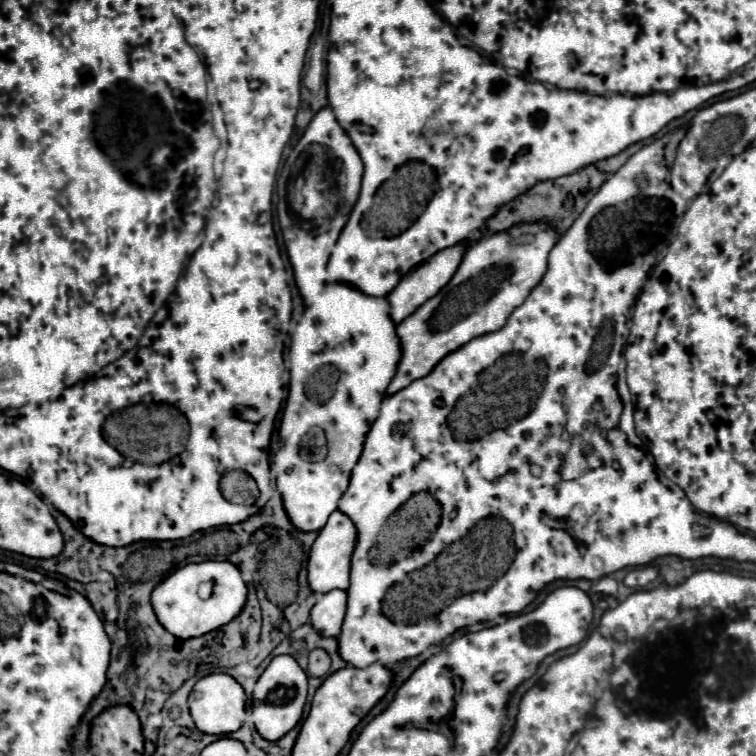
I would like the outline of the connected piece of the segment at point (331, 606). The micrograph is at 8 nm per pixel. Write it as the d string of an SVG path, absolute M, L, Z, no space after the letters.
M334 589L334 591L322 595L322 599L310 611L312 625L324 637L338 637L342 631L344 615L346 615L346 603L348 603L346 591Z

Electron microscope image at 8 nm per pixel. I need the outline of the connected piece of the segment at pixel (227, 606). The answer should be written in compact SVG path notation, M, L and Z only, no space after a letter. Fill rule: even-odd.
M204 561L186 565L174 571L152 593L152 607L156 611L158 621L164 625L166 631L176 635L178 639L200 637L228 625L234 617L240 615L246 601L248 601L248 587L240 575L240 569L230 561ZM204 581L214 583L214 591L208 601L198 597L198 585Z

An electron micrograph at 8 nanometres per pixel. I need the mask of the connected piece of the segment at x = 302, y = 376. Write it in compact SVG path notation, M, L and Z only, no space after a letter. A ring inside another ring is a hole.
M326 281L326 287L324 285L322 291L312 299L312 305L306 307L290 339L290 387L278 431L280 449L272 457L276 485L282 493L284 509L296 529L320 531L326 525L330 513L338 509L338 501L346 493L350 473L362 453L366 433L378 419L380 403L386 395L390 381L396 375L400 359L402 347L400 337L396 335L396 323L392 321L388 311L388 299L372 299L370 295L356 291L356 287L348 283ZM312 427L320 427L326 435L328 455L322 461L306 461L300 457L300 439Z

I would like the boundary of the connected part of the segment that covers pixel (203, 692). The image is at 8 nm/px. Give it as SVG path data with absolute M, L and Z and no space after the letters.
M214 673L202 677L190 693L190 713L196 727L210 735L234 733L244 725L246 719L246 691L244 687L226 673Z

